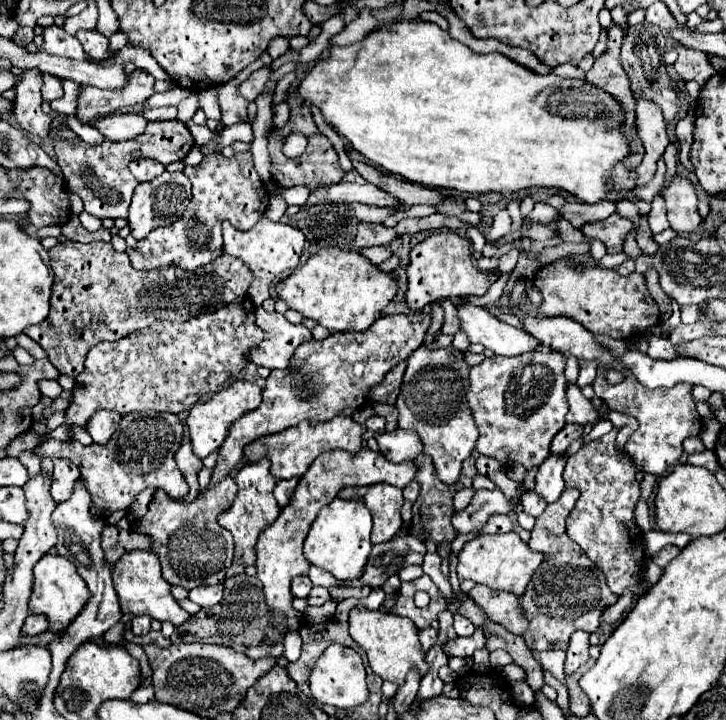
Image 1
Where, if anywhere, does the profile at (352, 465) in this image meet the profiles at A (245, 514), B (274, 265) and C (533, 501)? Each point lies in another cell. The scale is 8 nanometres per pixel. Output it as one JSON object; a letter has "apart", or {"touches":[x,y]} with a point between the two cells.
{"A":{"touches":[259,535]},"B":"apart","C":"apart"}

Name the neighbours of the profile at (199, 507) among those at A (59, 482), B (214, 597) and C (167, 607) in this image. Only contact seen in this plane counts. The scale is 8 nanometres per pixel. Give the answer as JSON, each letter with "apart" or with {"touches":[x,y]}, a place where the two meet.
{"A":"apart","B":{"touches":[205,585]},"C":{"touches":[160,567]}}

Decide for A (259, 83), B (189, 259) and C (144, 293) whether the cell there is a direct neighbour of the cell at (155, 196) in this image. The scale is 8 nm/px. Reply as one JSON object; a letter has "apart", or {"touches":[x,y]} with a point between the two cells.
{"A":"apart","B":{"touches":[184,210]},"C":"apart"}

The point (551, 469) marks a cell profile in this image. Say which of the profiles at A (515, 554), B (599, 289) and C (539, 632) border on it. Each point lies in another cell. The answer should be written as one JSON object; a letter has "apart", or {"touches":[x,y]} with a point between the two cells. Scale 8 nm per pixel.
{"A":"apart","B":"apart","C":{"touches":[557,499]}}

